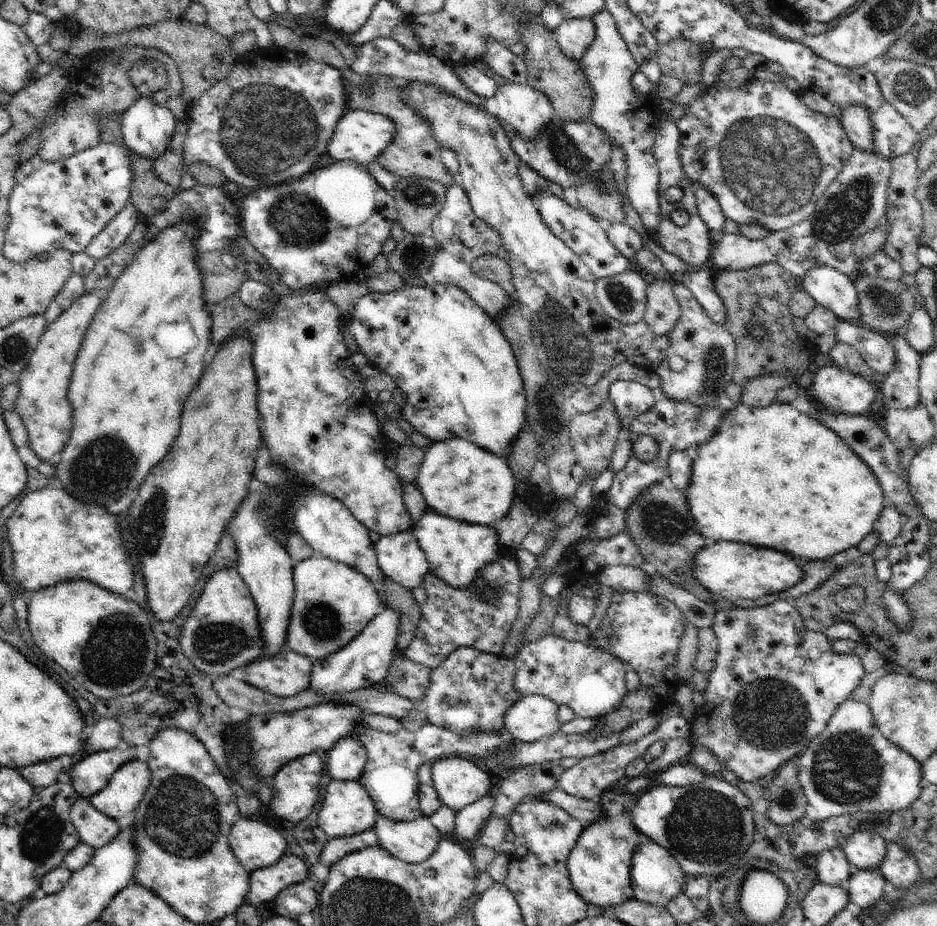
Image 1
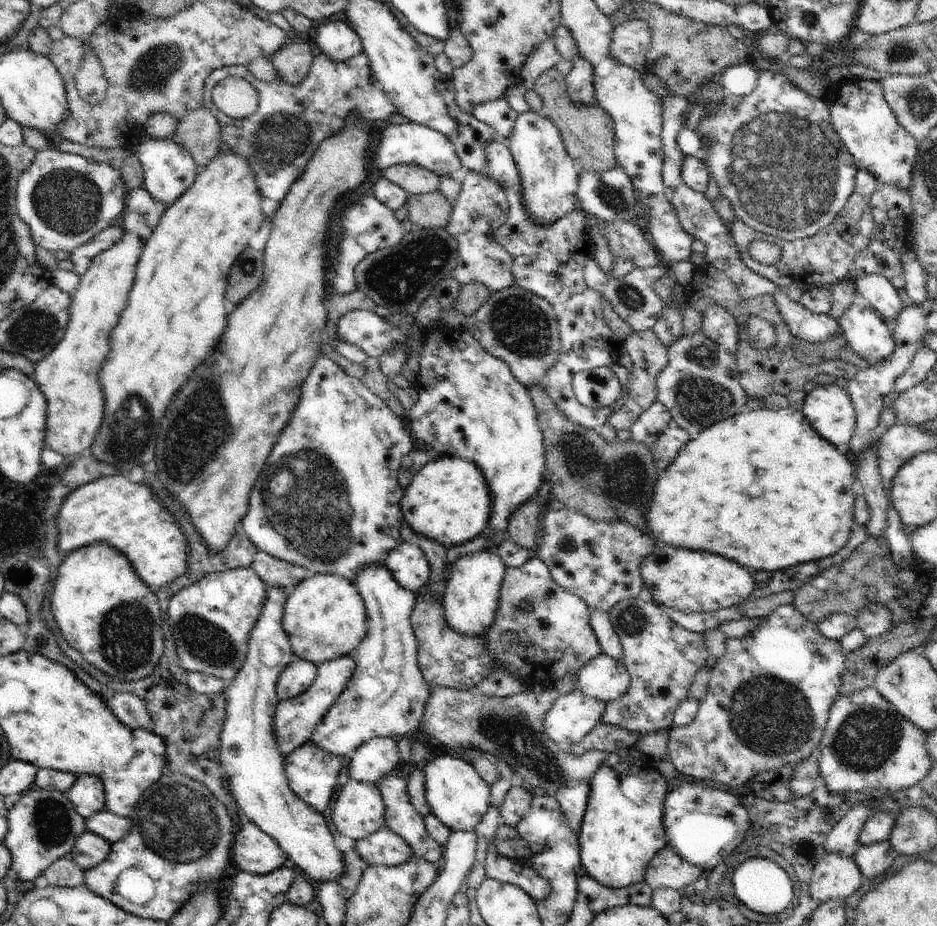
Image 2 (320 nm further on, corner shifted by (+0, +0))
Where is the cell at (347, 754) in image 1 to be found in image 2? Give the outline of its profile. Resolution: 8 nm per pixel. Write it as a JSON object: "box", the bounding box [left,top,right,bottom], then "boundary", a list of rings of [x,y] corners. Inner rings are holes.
{"box":[349,737,402,783],"boundary":[[[374,737],[362,744],[350,754],[349,777],[363,783],[377,783],[393,769],[400,767],[402,760],[396,745],[398,739],[392,737]]]}

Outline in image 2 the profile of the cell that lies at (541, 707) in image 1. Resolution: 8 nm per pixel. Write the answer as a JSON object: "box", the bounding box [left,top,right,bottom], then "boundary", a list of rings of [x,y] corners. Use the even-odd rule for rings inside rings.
{"box":[546,689,606,748],"boundary":[[[576,689],[560,695],[547,712],[546,734],[558,746],[569,748],[602,724],[606,705]]]}

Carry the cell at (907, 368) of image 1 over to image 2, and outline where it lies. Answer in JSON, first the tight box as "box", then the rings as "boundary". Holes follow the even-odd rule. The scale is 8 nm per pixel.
{"box":[853,273,902,329],"boundary":[[[878,273],[862,275],[853,281],[859,298],[870,304],[886,322],[890,322],[888,326],[892,329],[902,312],[902,300],[897,289]]]}

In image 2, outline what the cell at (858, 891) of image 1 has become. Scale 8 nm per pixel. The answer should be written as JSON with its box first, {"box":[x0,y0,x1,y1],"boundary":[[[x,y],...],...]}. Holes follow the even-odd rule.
{"box":[853,839,897,878],"boundary":[[[888,839],[859,846],[853,854],[859,871],[866,878],[882,877],[897,856]]]}

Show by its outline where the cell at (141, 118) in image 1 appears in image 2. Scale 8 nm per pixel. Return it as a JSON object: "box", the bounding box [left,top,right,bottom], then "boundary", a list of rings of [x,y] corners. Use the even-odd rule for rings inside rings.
{"box":[131,136,200,208],"boundary":[[[145,136],[131,148],[132,154],[136,155],[143,166],[143,186],[154,200],[164,203],[168,208],[174,204],[186,192],[200,173],[192,155],[179,144],[170,139],[146,139]]]}

